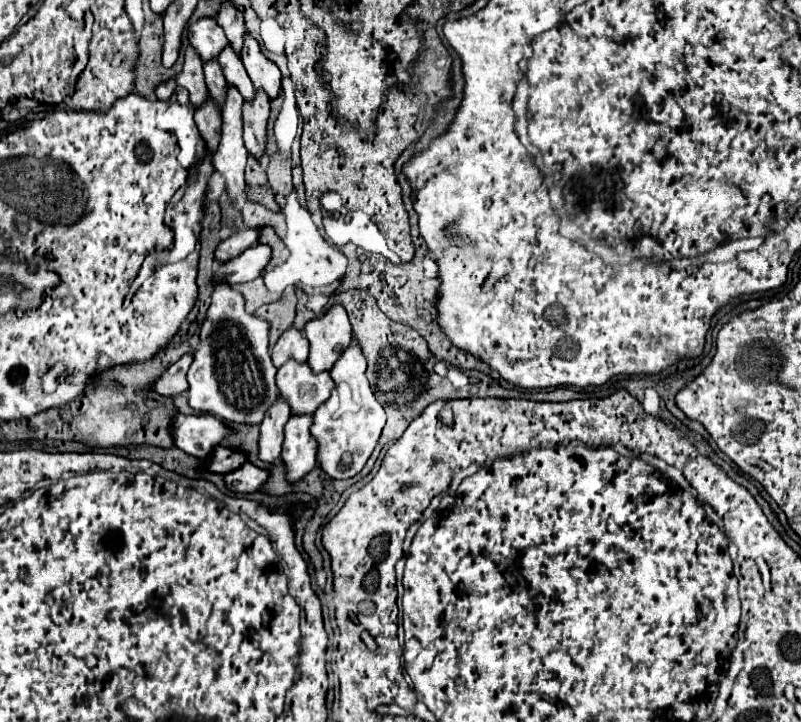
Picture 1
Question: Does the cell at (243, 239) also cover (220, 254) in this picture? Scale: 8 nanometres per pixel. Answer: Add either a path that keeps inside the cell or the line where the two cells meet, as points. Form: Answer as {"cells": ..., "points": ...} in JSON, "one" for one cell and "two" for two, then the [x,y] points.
{"cells":"one","points":[[231,251]]}

